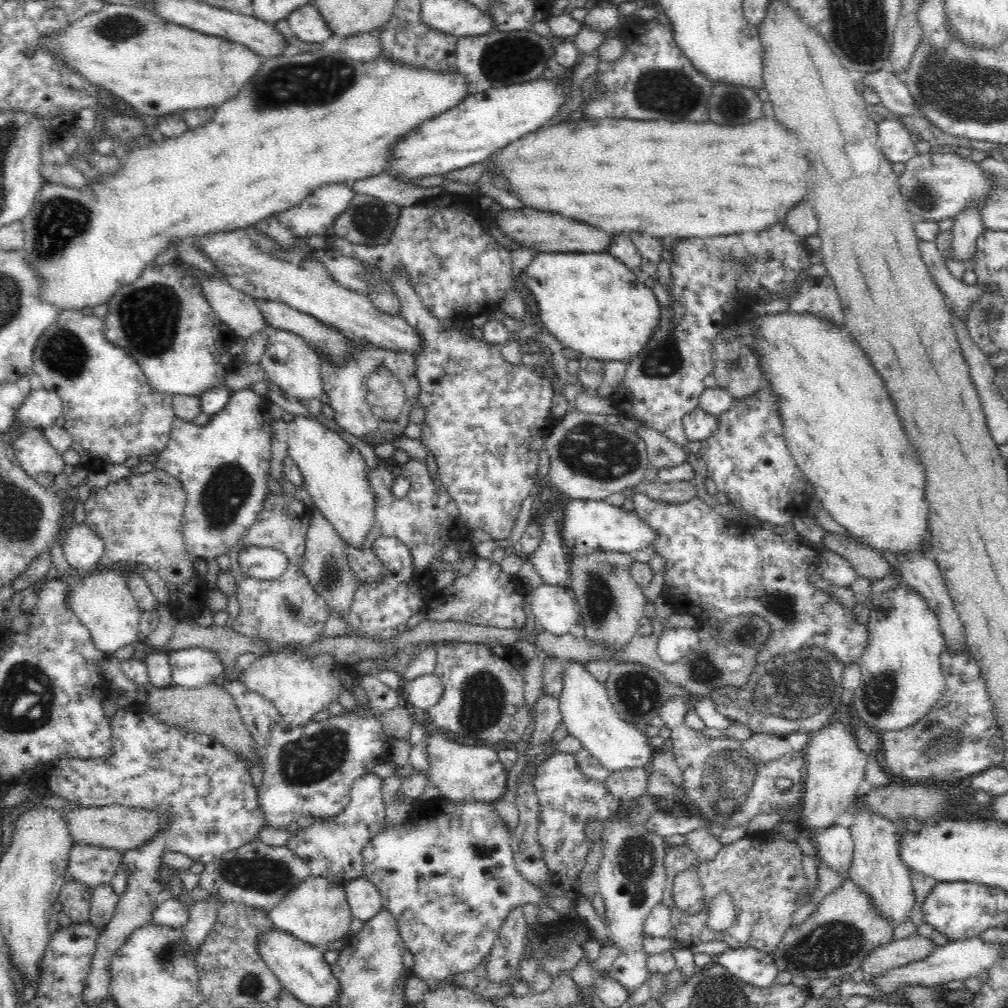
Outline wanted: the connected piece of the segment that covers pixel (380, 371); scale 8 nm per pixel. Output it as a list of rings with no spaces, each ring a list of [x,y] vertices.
[[[376,367],[366,378],[366,402],[384,421],[395,421],[405,405],[405,388],[386,367]]]

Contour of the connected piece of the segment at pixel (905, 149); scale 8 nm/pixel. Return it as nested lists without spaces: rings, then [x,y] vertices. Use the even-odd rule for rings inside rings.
[[[898,119],[881,120],[877,123],[877,133],[880,150],[891,163],[905,163],[917,153],[911,133]]]

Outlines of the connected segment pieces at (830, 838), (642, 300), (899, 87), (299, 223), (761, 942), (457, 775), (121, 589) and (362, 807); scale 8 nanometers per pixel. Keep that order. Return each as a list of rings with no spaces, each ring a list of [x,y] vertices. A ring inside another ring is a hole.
[[[834,824],[815,836],[822,863],[842,876],[848,874],[855,850],[850,828]]]
[[[539,252],[517,282],[530,289],[536,297],[543,330],[561,342],[564,348],[571,348],[578,354],[595,358],[602,363],[620,361],[626,364],[642,352],[654,330],[658,328],[661,304],[656,299],[652,288],[648,288],[641,276],[635,274],[612,254],[605,253],[562,253]]]
[[[879,70],[863,76],[862,86],[871,88],[881,98],[881,104],[897,117],[920,115],[902,75]]]
[[[347,183],[320,186],[297,205],[275,217],[296,237],[334,236],[334,220],[348,208],[355,192]]]
[[[748,836],[723,844],[722,849],[710,861],[698,861],[698,857],[687,846],[673,846],[665,857],[666,882],[660,903],[670,908],[671,932],[669,936],[677,940],[679,948],[697,945],[703,942],[724,941],[731,948],[748,948],[772,953],[782,938],[782,934],[791,926],[791,918],[798,908],[795,905],[797,894],[805,889],[806,875],[802,865],[802,851],[794,842],[775,839],[773,842],[760,842]],[[688,869],[696,869],[703,890],[702,908],[688,914],[680,911],[672,899],[672,884],[676,874]],[[721,890],[732,895],[735,906],[735,919],[725,931],[713,931],[707,925],[707,914],[712,898]]]
[[[446,734],[428,736],[427,754],[429,764],[429,783],[438,788],[441,797],[452,802],[477,800],[492,804],[498,802],[507,791],[507,770],[499,762],[497,751],[490,746],[457,744],[448,740]]]
[[[110,567],[82,575],[77,579],[70,601],[76,617],[90,631],[94,645],[106,656],[113,656],[117,649],[127,644],[141,644],[139,622],[143,610],[132,596],[128,577],[122,571]]]
[[[374,771],[364,774],[353,783],[350,802],[340,814],[333,817],[315,817],[310,826],[293,828],[286,847],[308,864],[313,877],[324,877],[340,885],[363,876],[362,850],[370,842],[370,838],[374,838],[386,825],[382,784],[383,780]]]

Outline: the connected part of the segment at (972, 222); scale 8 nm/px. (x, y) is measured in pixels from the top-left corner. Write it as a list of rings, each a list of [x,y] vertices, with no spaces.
[[[966,206],[958,216],[954,216],[953,224],[951,258],[968,262],[975,257],[978,238],[985,231],[980,206]]]

